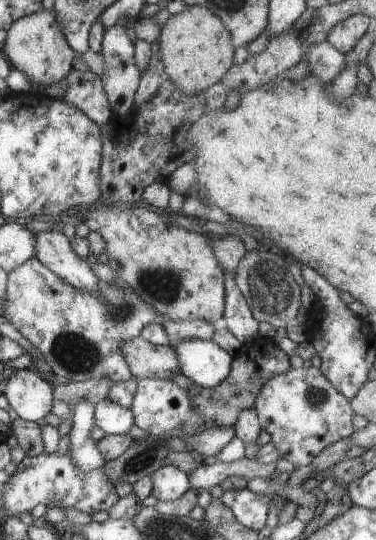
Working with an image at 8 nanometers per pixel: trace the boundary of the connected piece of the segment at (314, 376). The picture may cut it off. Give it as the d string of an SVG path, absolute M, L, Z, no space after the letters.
M316 367L290 369L268 380L256 398L260 426L270 434L280 459L296 467L309 466L314 458L330 444L349 438L356 430L350 400L345 398Z

